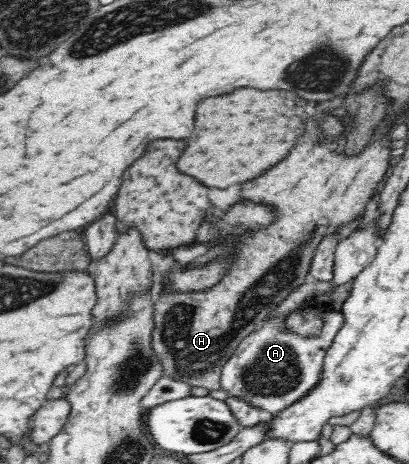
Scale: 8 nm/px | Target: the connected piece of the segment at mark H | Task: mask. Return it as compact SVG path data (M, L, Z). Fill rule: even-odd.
M312 118L312 120L308 122L308 134L310 134L310 140L308 140L308 142L304 140L304 144L296 146L296 148L290 152L290 156L288 156L286 160L282 160L278 166L274 166L274 168L272 168L272 172L270 172L268 176L264 176L264 178L258 182L258 186L256 186L256 188L252 188L252 190L246 190L246 192L244 192L244 196L248 196L248 198L252 198L252 200L264 200L264 202L278 204L278 206L282 208L282 220L280 220L276 226L272 226L270 230L266 230L266 232L262 232L262 234L254 236L252 240L246 240L246 244L242 246L242 252L240 252L240 264L238 264L238 266L236 266L236 268L234 268L234 270L232 270L232 272L224 278L224 282L220 282L216 288L212 288L212 290L208 290L208 292L204 292L204 294L196 294L196 296L192 296L192 294L168 294L168 296L162 296L162 298L158 300L158 304L156 304L156 316L154 316L156 328L154 328L154 334L152 334L152 344L154 344L154 352L158 354L158 358L162 360L164 368L166 368L166 374L174 376L176 380L180 380L181 382L194 387L221 390L223 388L221 386L222 367L226 364L226 362L228 362L228 359L232 356L236 347L240 344L240 341L244 340L244 338L246 338L249 334L252 334L252 331L260 329L261 324L280 305L280 302L283 302L286 298L288 298L288 296L290 296L291 292L295 292L300 286L303 286L306 282L308 282L316 250L322 243L324 236L330 234L331 232L340 230L341 226L352 221L354 216L364 214L366 203L369 198L373 196L374 188L376 188L378 182L382 180L382 176L384 176L384 172L386 172L386 169L389 166L388 161L390 160L390 150L388 145L390 140L387 139L386 136L390 132L390 129L386 130L386 132L376 134L376 138L374 138L374 140L370 140L370 144L364 148L364 152L362 152L360 156L356 156L356 158L344 158L344 156L334 156L334 152L326 150L326 148L324 148L324 144L322 144L322 146L318 146L318 144L314 144L314 142L312 142L312 140L314 140L314 132L316 132L316 124L314 124L314 120L316 120L316 118Z

